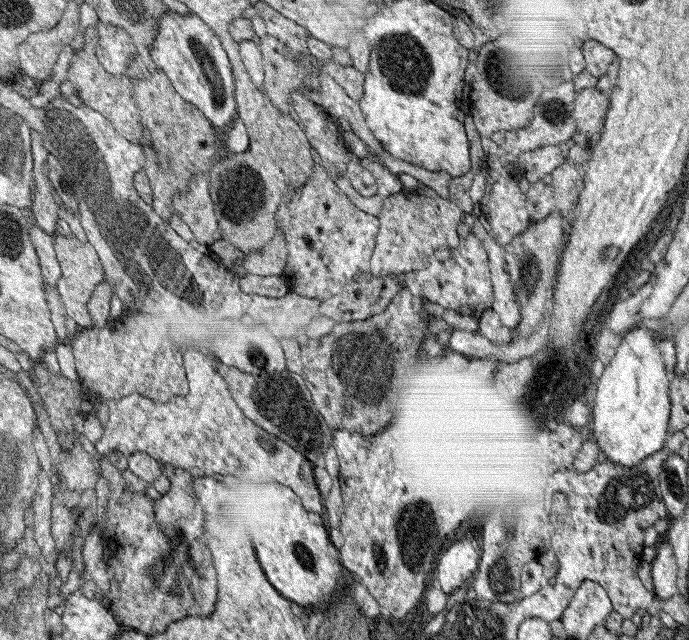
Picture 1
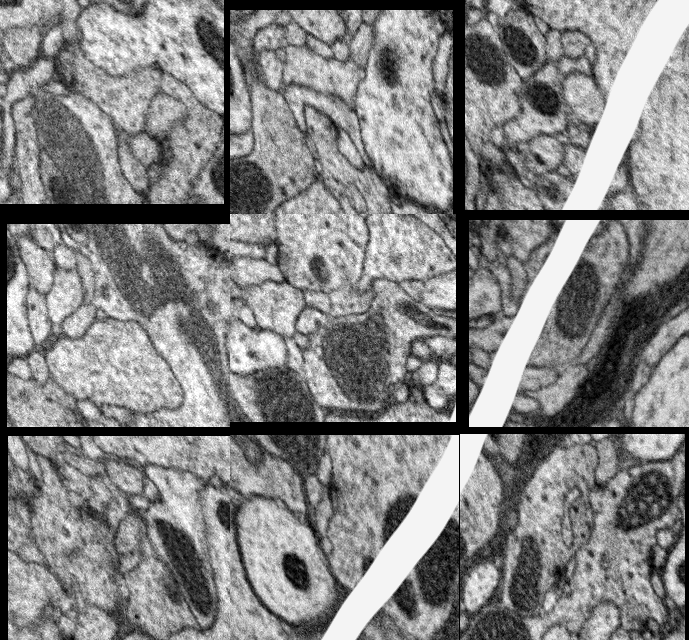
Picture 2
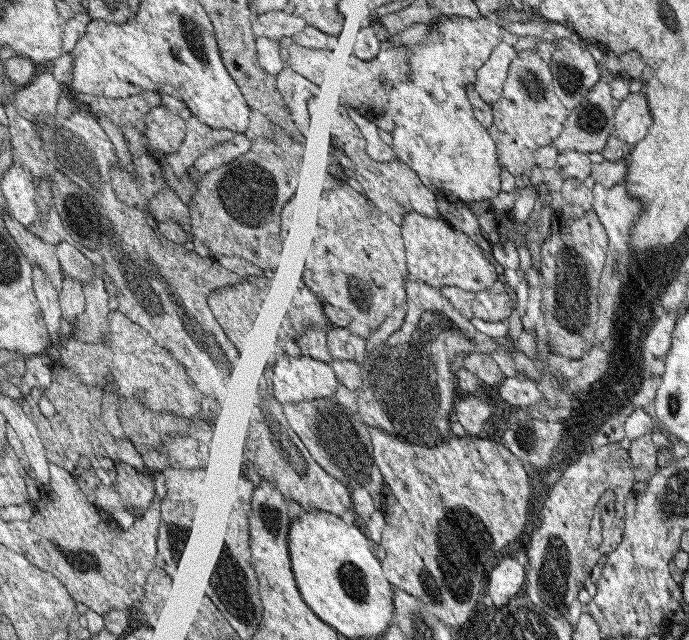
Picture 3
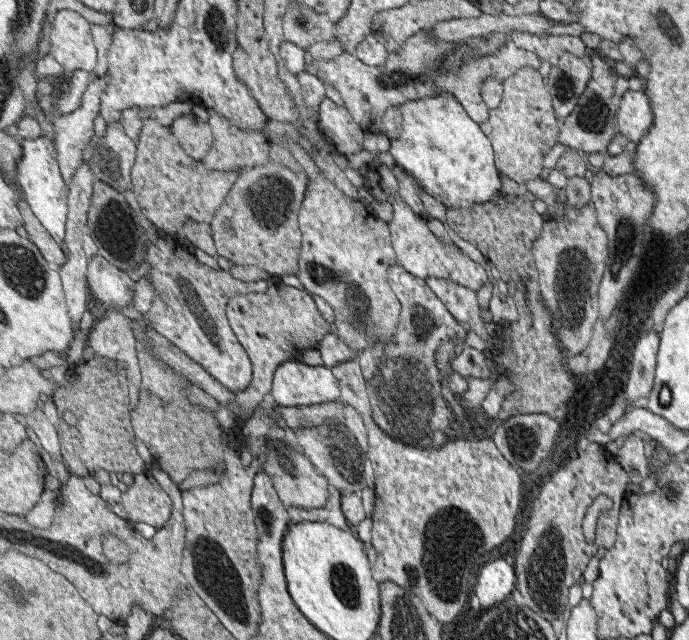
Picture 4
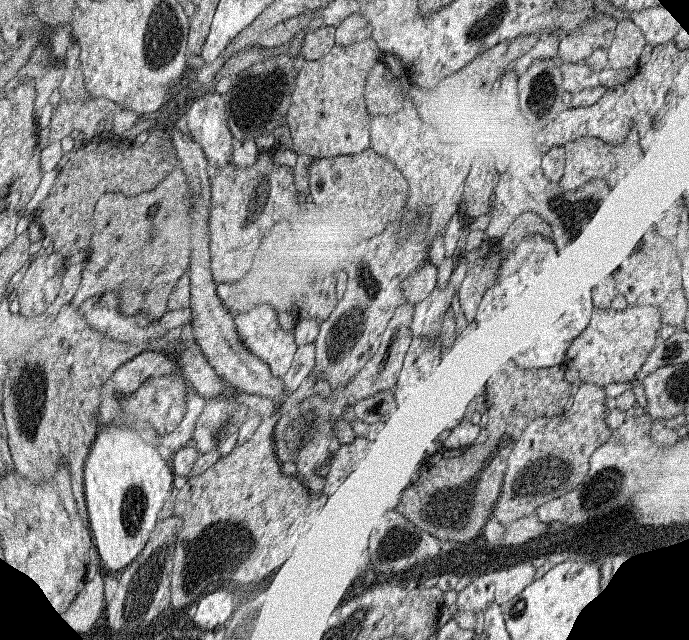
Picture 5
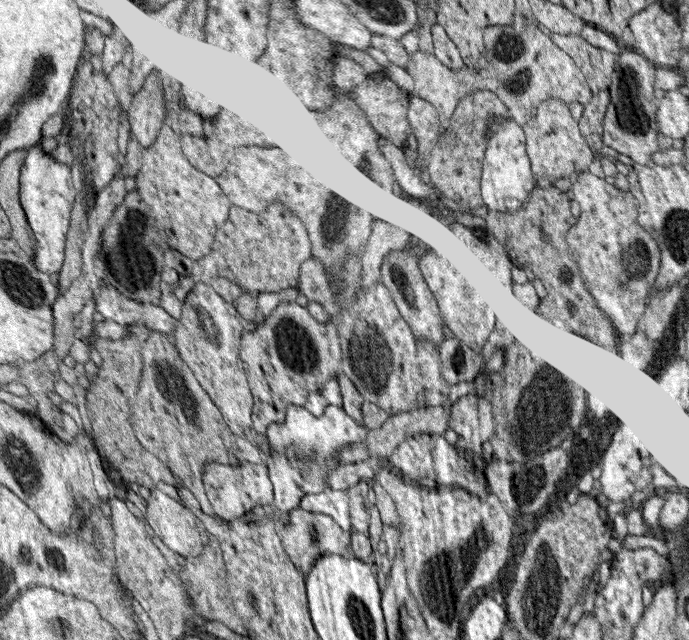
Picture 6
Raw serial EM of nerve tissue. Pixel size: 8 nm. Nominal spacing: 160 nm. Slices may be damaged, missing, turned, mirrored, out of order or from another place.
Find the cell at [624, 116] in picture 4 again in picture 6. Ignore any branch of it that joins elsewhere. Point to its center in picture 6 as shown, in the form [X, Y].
[675, 112]

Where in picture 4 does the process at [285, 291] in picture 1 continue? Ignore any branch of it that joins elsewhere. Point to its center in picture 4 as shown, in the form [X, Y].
[286, 320]

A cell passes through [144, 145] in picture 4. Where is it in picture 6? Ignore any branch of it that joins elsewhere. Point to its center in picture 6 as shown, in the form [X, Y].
[189, 204]

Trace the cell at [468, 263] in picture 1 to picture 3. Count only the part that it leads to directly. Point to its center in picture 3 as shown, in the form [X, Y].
[498, 304]

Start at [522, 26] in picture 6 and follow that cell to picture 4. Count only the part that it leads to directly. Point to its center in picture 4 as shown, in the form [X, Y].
[415, 72]

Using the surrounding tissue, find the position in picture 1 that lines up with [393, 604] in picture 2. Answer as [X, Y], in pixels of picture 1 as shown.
[381, 585]

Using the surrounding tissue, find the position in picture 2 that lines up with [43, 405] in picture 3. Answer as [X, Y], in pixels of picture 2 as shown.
[31, 399]

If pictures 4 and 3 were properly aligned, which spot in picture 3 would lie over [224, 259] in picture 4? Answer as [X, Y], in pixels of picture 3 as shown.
[214, 256]

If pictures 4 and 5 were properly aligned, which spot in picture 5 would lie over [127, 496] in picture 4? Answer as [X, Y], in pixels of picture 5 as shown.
[34, 254]

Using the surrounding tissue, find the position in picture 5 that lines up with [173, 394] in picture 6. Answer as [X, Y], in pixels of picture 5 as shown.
[170, 222]

